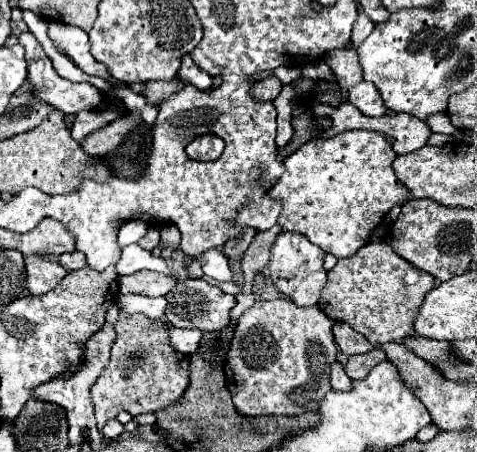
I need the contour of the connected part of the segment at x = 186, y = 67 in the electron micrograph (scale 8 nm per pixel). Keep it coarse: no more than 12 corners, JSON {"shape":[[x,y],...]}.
{"shape":[[184,55],[178,77],[200,91],[212,87],[212,77]]}

